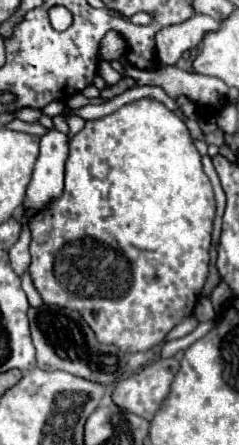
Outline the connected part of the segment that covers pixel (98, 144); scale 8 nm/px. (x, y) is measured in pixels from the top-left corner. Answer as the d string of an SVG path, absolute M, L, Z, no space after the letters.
M142 98L142 100L122 106L120 110L116 110L110 116L86 122L86 126L70 140L70 156L66 160L64 194L60 198L54 198L50 204L46 204L40 212L36 212L28 220L28 228L32 232L32 242L30 242L32 262L30 262L28 272L34 280L36 290L42 296L44 304L78 310L102 344L114 344L116 348L120 348L122 352L128 352L128 354L144 352L144 350L158 346L176 324L180 324L184 318L188 318L192 314L198 294L200 294L200 290L206 282L206 276L208 276L208 266L210 266L208 250L210 250L210 234L212 234L214 216L216 216L216 200L214 200L212 184L202 170L200 152L194 148L192 136L190 136L186 124L172 110L168 110L162 102L156 102L152 98Z

